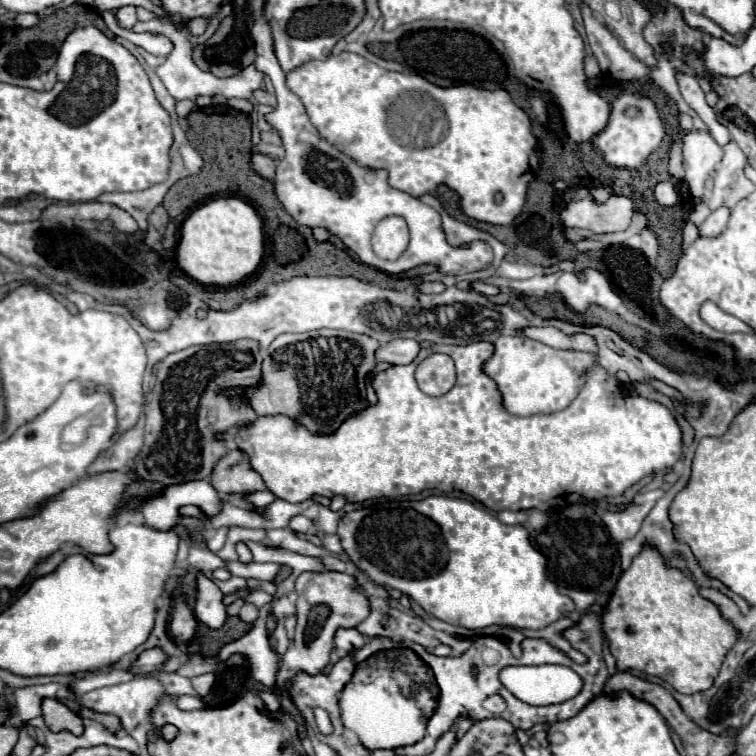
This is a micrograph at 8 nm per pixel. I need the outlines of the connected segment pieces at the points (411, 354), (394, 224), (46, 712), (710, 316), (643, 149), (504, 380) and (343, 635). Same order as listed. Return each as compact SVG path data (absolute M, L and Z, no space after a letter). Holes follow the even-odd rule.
M396 339L376 351L376 361L388 361L392 365L408 365L416 359L420 345L414 339Z
M398 217L382 219L376 225L372 247L378 257L382 259L398 259L404 253L404 247L408 247L408 229L406 223Z
M44 699L42 701L42 717L50 731L68 729L74 735L84 733L84 719L78 717L72 709L62 705L58 699Z
M706 301L706 303L702 305L700 317L702 317L710 327L714 327L714 329L718 329L718 331L728 331L728 333L732 333L732 331L750 333L750 331L752 331L752 327L748 327L744 321L740 321L740 319L728 315L728 313L720 311L720 307L716 307L712 301Z
M622 93L612 103L610 121L608 121L606 129L600 135L594 137L594 145L604 151L606 163L626 167L626 169L636 169L660 145L664 135L666 135L666 131L664 131L664 125L660 121L660 117L658 117L656 105L646 97L636 97L636 95L630 95L630 93ZM630 111L634 111L634 113L630 113Z
M502 335L494 343L494 355L484 363L484 373L496 383L508 413L530 417L538 413L556 413L568 407L580 393L580 387L584 387L584 371L594 365L598 365L594 353L564 351L532 339Z
M340 629L340 631L336 631L336 635L334 635L334 645L336 645L338 649L342 649L344 653L350 653L350 651L362 647L364 643L366 643L366 641L364 641L364 637L360 635L358 629Z

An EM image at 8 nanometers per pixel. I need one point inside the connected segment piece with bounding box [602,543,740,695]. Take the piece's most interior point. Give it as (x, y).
(656, 622)

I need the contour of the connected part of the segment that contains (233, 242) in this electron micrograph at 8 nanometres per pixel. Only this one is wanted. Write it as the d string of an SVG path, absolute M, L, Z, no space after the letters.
M218 197L196 211L192 211L182 223L182 237L176 247L176 265L194 281L202 285L218 285L228 287L240 283L252 274L263 259L263 221L251 204L238 197Z

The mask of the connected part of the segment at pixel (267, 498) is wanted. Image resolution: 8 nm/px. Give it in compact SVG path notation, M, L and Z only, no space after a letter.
M256 491L256 493L246 493L244 501L252 503L254 507L266 507L268 503L274 501L274 495L270 491Z

